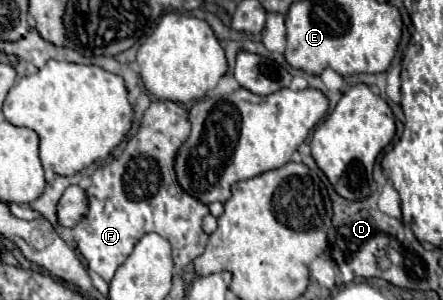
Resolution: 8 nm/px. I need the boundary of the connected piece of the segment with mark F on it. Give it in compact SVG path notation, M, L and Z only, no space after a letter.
M154 101L146 109L136 133L128 139L122 155L98 167L92 173L92 187L86 191L90 211L86 213L82 223L78 223L72 229L72 239L74 239L74 249L82 253L82 257L88 263L88 269L98 273L104 281L110 281L114 277L116 269L132 253L136 241L150 231L170 241L174 263L180 269L186 269L188 263L192 263L198 255L204 253L208 235L202 231L202 219L208 213L208 205L196 201L194 197L188 197L188 193L180 189L180 183L176 181L176 171L172 169L172 161L176 159L176 149L180 149L184 137L188 137L188 111L174 101Z

